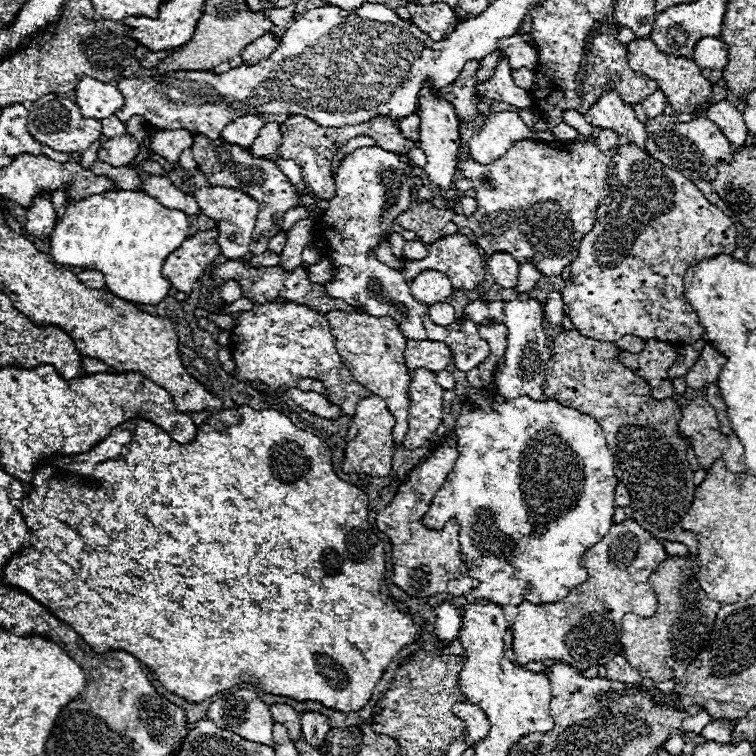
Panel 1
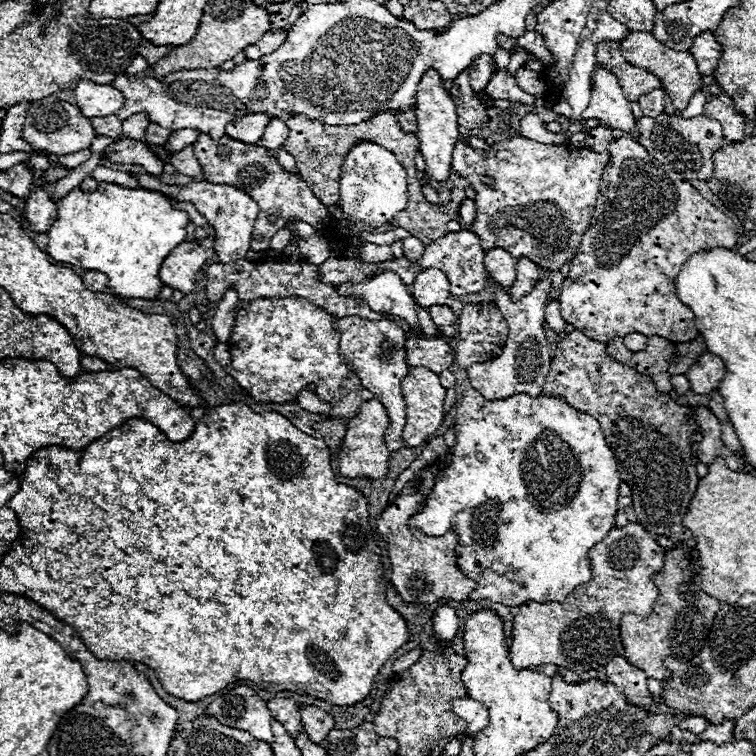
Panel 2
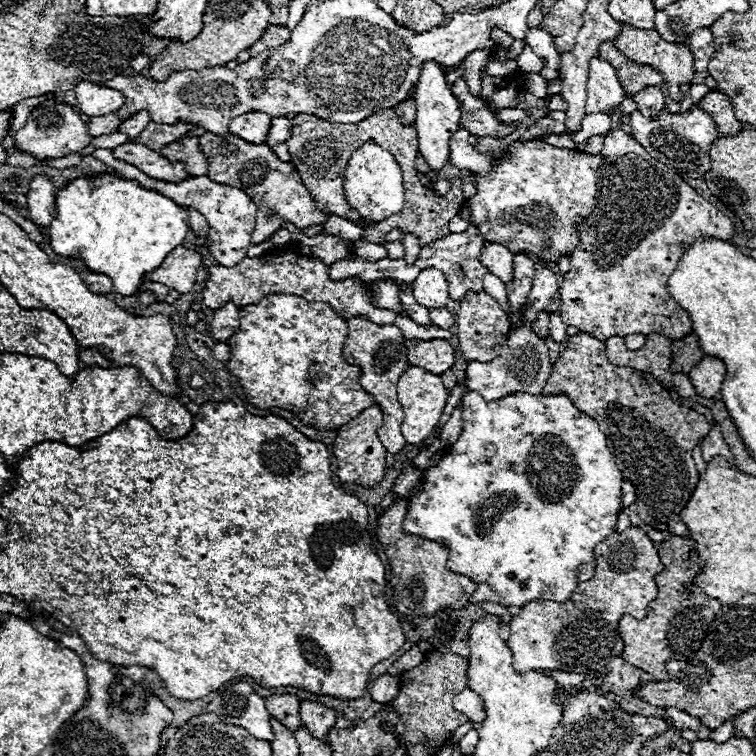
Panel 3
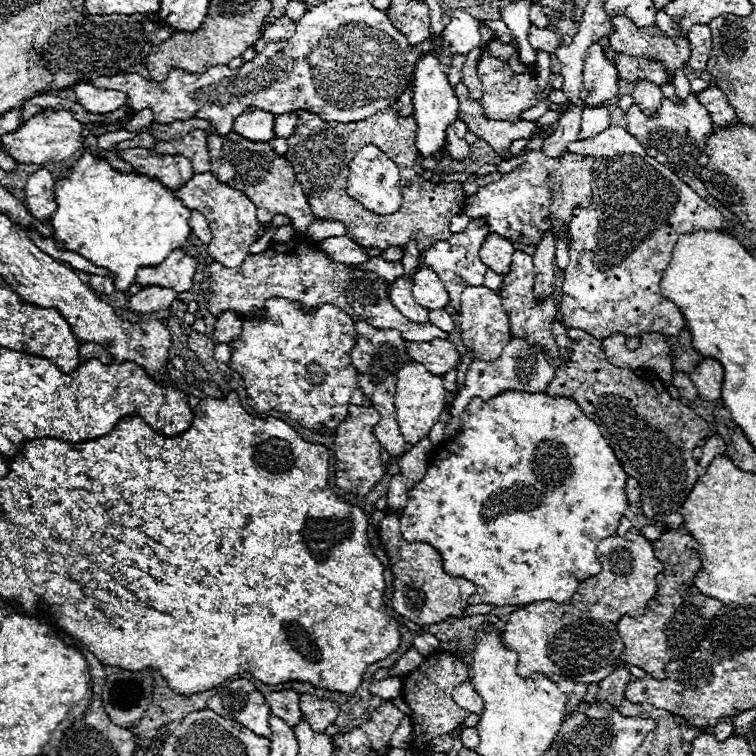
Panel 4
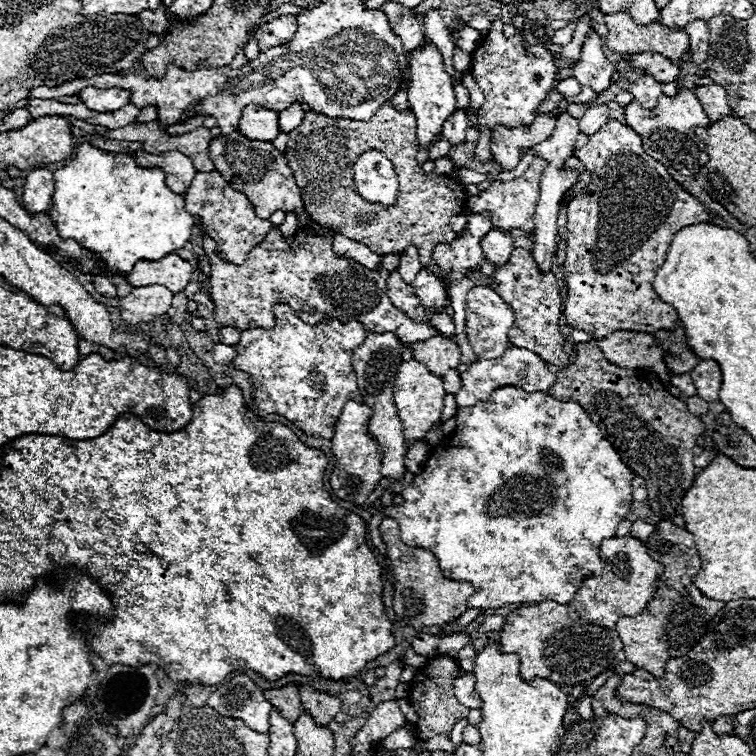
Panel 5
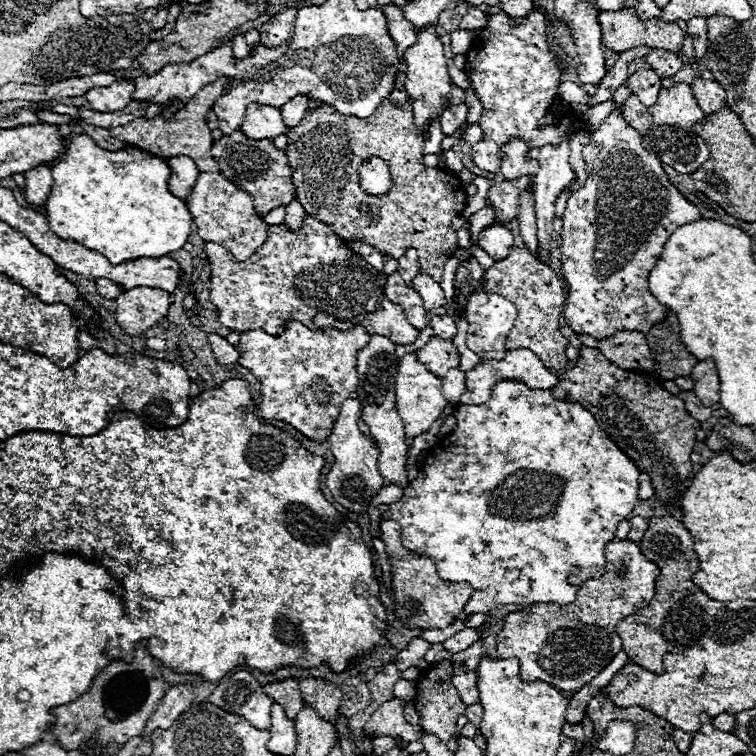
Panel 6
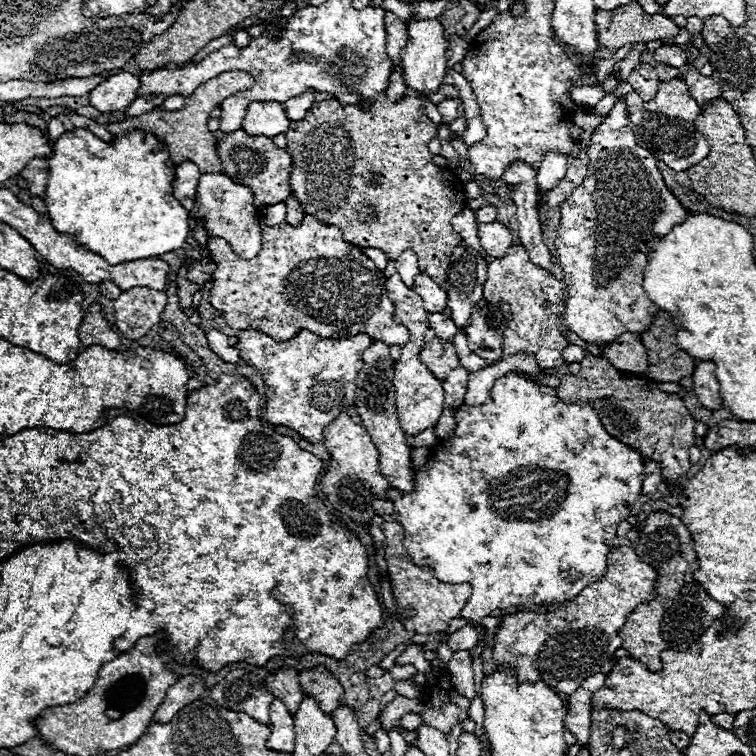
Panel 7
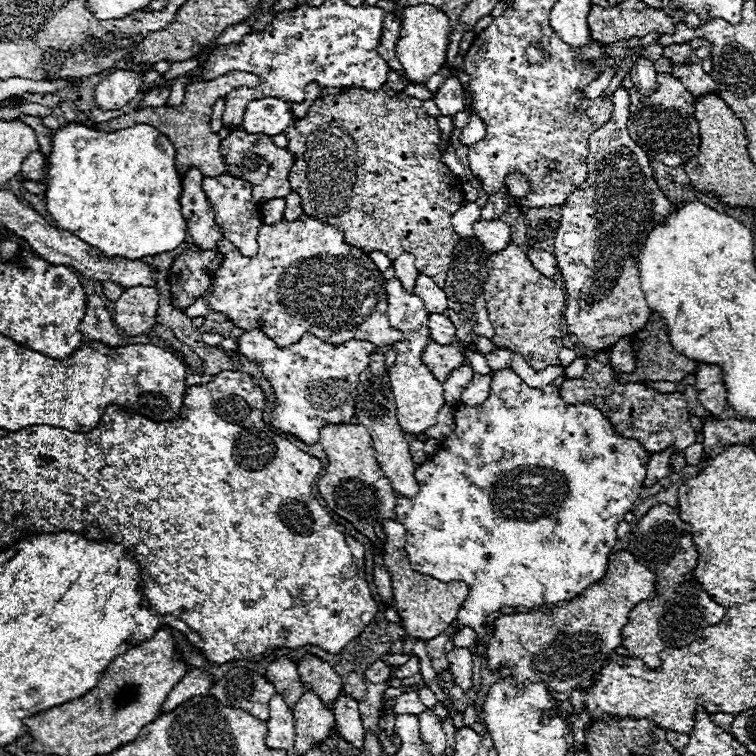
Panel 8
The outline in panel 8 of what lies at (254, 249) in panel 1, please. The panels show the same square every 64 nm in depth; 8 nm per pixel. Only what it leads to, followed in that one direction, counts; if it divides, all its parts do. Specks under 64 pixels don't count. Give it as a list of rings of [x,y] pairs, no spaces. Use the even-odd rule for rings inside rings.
[[[242,128],[232,130],[220,144],[220,152],[228,162],[228,174],[248,180],[254,188],[254,202],[268,202],[270,198],[284,198],[292,192],[288,174],[294,158],[286,148],[278,148],[270,136],[250,134]]]

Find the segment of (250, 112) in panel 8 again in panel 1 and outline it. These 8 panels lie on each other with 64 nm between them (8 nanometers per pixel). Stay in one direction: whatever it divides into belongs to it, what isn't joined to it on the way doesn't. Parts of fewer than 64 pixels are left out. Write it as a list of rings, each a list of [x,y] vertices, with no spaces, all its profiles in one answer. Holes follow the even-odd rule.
[[[242,116],[234,122],[230,122],[224,130],[222,130],[222,138],[230,144],[238,144],[242,148],[248,148],[250,144],[254,144],[260,128],[266,122],[262,120],[262,116]]]

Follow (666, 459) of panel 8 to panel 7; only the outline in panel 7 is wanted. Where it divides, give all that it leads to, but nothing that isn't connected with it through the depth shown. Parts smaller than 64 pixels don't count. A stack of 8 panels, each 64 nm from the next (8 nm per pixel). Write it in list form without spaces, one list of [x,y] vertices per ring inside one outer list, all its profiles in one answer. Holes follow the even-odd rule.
[[[648,460],[646,462],[646,472],[644,472],[644,482],[642,482],[642,492],[644,494],[652,494],[656,490],[656,484],[662,482],[662,472],[658,462]]]

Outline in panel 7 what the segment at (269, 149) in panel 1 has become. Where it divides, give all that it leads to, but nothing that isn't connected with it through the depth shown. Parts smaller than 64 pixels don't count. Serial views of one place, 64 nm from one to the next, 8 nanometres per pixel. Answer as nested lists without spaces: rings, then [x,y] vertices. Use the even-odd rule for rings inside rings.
[[[308,88],[302,96],[296,96],[296,98],[290,98],[284,102],[284,108],[286,108],[286,114],[290,120],[302,120],[304,114],[308,112],[308,108],[314,104],[314,96],[316,92],[312,88]]]

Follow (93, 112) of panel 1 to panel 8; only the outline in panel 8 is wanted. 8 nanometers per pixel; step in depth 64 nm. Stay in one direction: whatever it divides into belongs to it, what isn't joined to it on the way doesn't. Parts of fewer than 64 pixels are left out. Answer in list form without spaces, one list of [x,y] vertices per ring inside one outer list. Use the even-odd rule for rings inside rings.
[[[116,70],[96,86],[94,100],[102,110],[118,110],[136,98],[142,86],[142,72]]]

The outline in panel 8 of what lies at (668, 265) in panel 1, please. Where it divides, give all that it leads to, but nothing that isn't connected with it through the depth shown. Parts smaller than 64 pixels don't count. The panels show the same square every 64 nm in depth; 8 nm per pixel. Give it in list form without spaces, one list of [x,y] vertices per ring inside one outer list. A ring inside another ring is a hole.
[[[620,86],[612,94],[614,110],[606,126],[596,130],[588,140],[588,178],[586,182],[576,188],[568,200],[562,204],[562,220],[554,238],[554,256],[558,268],[562,272],[564,288],[568,294],[566,302],[566,326],[580,344],[594,352],[606,352],[614,346],[622,336],[634,334],[636,330],[644,328],[652,310],[646,304],[644,292],[640,290],[638,270],[636,270],[636,256],[640,254],[642,242],[650,234],[656,222],[664,216],[674,212],[674,204],[660,192],[646,152],[630,138],[626,122],[628,122],[628,90]]]

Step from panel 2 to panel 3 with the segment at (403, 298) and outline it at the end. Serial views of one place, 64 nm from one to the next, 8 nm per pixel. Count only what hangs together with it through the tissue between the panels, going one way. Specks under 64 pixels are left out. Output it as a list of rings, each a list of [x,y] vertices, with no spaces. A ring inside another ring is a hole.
[[[378,280],[374,282],[374,304],[380,308],[392,308],[394,312],[400,312],[408,316],[398,300],[398,284],[394,280]]]

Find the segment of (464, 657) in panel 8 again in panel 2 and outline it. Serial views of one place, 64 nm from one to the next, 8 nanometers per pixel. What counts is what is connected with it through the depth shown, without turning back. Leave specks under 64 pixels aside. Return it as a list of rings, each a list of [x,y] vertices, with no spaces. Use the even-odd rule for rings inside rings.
[[[468,694],[464,698],[454,700],[452,710],[456,712],[456,716],[460,716],[460,718],[464,718],[468,722],[466,734],[470,734],[470,732],[478,734],[488,724],[488,710],[486,710],[486,706],[482,702],[478,702],[478,700],[472,700]]]

